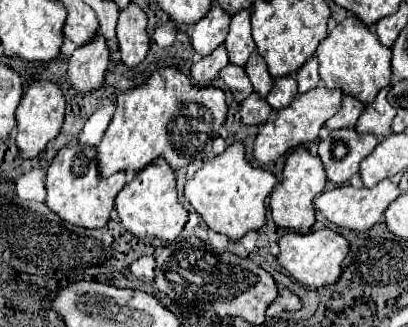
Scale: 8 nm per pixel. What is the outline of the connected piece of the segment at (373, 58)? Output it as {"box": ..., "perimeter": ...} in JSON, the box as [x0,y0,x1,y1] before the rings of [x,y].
{"box":[316,17,392,105],"perimeter":[[[348,17],[336,25],[336,29],[318,45],[316,59],[320,63],[320,79],[326,83],[326,87],[342,89],[342,93],[356,97],[364,105],[370,105],[376,93],[392,83],[392,51],[380,45],[376,33],[372,33],[356,17]]]}

